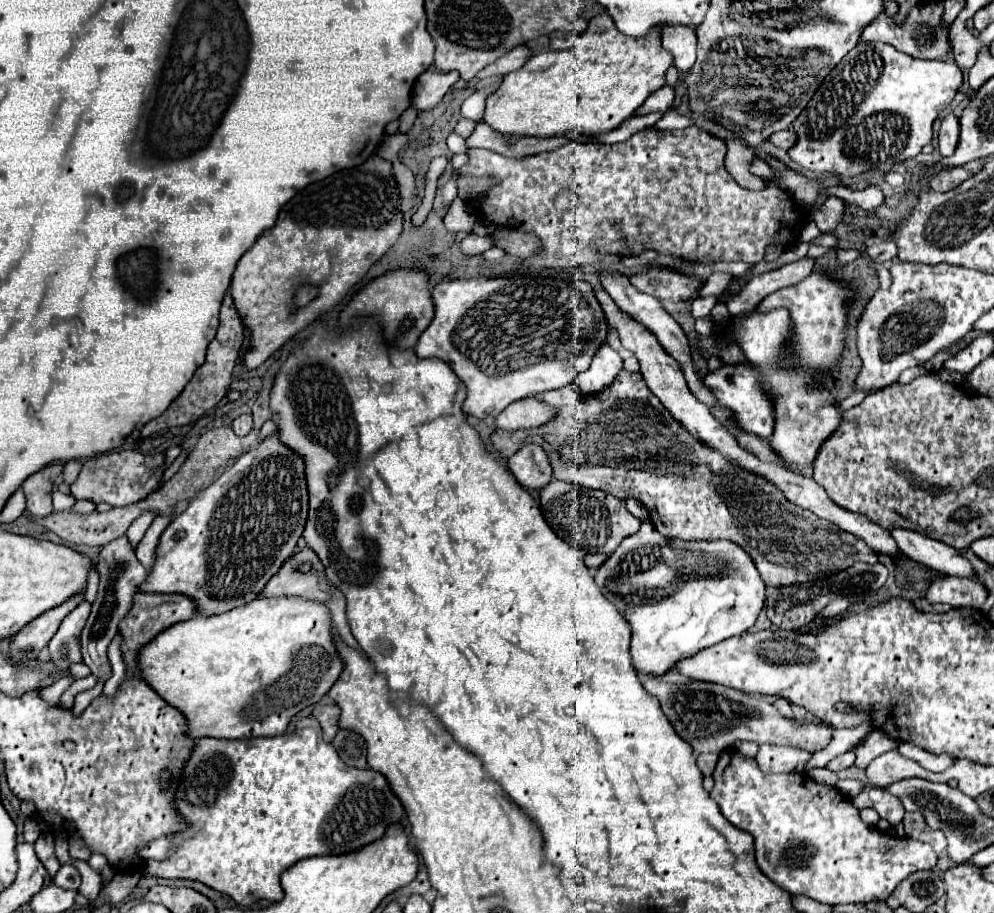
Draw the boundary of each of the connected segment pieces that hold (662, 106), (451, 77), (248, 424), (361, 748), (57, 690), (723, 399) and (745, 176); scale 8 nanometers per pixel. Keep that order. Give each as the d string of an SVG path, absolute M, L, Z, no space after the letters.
M667 82L661 90L653 92L633 116L645 116L649 112L669 112L673 108L673 98L675 98L673 88L675 88L675 84Z
M427 70L425 74L421 74L415 82L413 94L411 94L411 106L419 112L425 114L429 110L433 110L443 96L447 94L447 90L459 80L457 72L441 72L441 70Z
M241 414L233 420L233 432L237 436L247 436L249 430L253 428L253 420L251 420L251 414Z
M339 730L333 746L337 748L341 760L355 768L367 768L367 746L365 740L353 730Z
M65 674L65 676L61 676L53 686L49 686L49 688L43 688L39 694L47 700L47 702L57 702L59 700L59 696L71 686L75 682L75 678L71 674Z
M721 366L719 370L709 372L703 378L703 384L705 384L705 388L709 388L713 392L715 406L731 410L733 422L737 422L739 430L745 430L749 434L757 434L757 438L771 436L771 432L773 432L771 402L765 394L761 394L761 388L757 386L757 372L753 372L747 366Z
M725 140L725 144L727 144L727 160L725 160L727 172L735 178L739 186L749 190L761 190L765 186L765 180L747 172L749 162L755 158L753 148L743 144L741 140Z

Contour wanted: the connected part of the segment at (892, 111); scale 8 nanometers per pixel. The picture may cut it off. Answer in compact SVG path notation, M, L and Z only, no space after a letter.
M859 42L831 70L831 74L825 76L807 108L801 110L797 120L791 124L797 134L797 142L789 150L789 156L793 162L813 172L829 172L841 178L855 178L875 168L881 172L891 172L897 162L915 158L921 148L931 142L931 126L937 114L949 106L959 86L961 70L953 62L917 60L883 42Z

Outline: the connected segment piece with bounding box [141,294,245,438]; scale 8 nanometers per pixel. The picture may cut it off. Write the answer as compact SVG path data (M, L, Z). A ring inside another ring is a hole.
M225 294L223 298L223 306L221 306L221 320L219 320L219 330L217 330L217 336L215 340L209 344L207 348L207 360L205 364L201 364L197 368L197 372L193 374L193 378L189 380L189 384L185 386L185 390L179 394L177 400L173 400L173 404L169 406L169 410L165 410L165 414L161 414L159 418L153 418L149 420L143 430L141 430L141 436L143 438L149 438L161 430L167 430L171 426L183 426L183 424L193 424L203 412L211 410L229 390L231 386L231 380L233 380L233 368L237 364L237 356L239 356L239 350L243 346L243 340L245 340L245 334L243 334L243 322L241 322L241 316L237 314L235 310L235 304L233 304L233 298L231 294Z

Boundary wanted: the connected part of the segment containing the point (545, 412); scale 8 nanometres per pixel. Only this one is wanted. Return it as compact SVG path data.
M523 398L513 404L509 404L499 416L495 416L495 430L523 430L523 428L535 428L545 424L553 416L553 410L535 400L535 398Z

